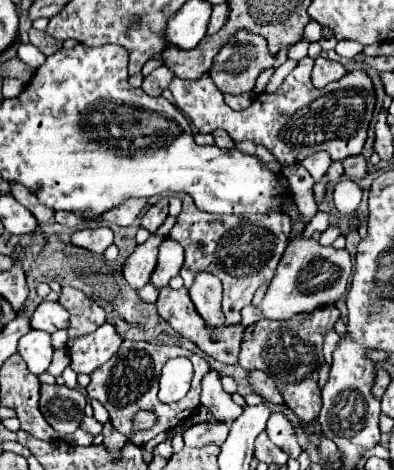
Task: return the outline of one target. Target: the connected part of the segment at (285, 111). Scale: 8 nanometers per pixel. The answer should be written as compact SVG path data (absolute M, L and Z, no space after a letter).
M301 59L279 85L279 91L257 95L253 105L243 111L233 111L225 105L221 91L213 85L209 75L203 75L197 81L175 77L169 85L169 91L173 93L175 105L193 121L199 133L225 129L235 143L261 143L277 157L283 167L301 163L305 157L319 151L327 151L333 161L359 155L367 141L367 129L375 109L375 87L371 77L363 69L357 69L349 71L343 79L317 89L311 83L311 69L313 59Z

